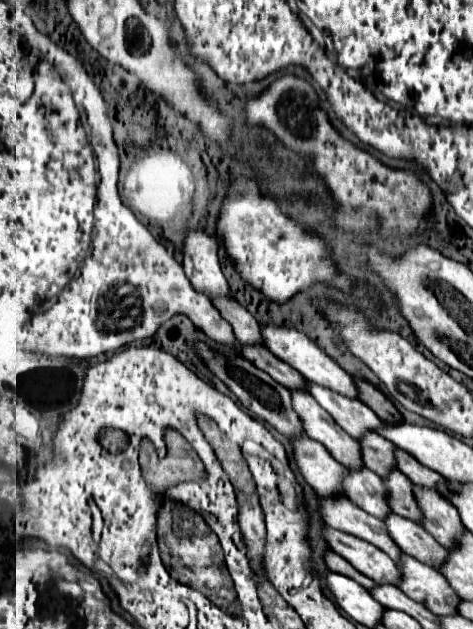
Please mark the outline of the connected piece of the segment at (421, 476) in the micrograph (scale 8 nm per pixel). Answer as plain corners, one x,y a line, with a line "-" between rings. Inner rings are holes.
395,448
395,464
397,464
397,470
401,470
413,484
419,484
425,488
435,488
437,482
445,482
443,476
439,476
437,472
429,470
423,464
419,464
411,454
407,454
401,448

